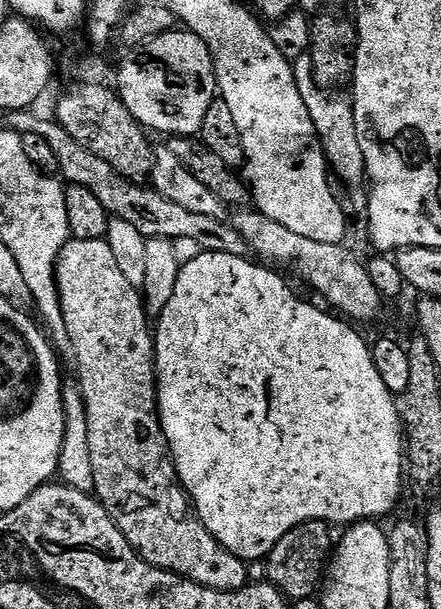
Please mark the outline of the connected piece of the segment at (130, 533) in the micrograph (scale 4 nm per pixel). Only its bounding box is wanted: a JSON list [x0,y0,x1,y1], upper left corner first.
[57,237,250,592]

